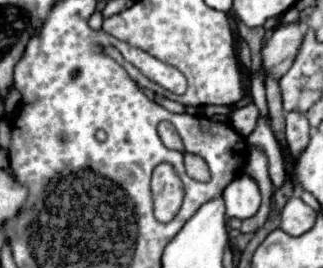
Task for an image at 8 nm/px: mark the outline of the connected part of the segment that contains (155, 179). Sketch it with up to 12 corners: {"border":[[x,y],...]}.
{"border":[[170,163],[152,173],[154,215],[168,223],[184,189]]}

